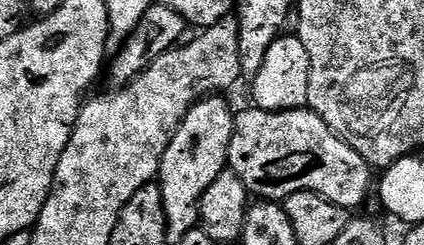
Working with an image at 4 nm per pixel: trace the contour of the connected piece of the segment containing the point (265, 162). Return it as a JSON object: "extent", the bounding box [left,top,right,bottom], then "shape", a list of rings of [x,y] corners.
{"extent":[228,109,371,209],"shape":[[[303,109],[300,111],[250,111],[239,110],[234,116],[234,132],[230,142],[230,158],[228,160],[229,170],[246,186],[251,196],[262,201],[285,201],[292,193],[311,191],[336,205],[347,209],[355,209],[366,199],[366,194],[371,194],[370,164],[356,153],[342,140],[339,135],[334,134],[332,128],[321,119],[316,112]]]}

